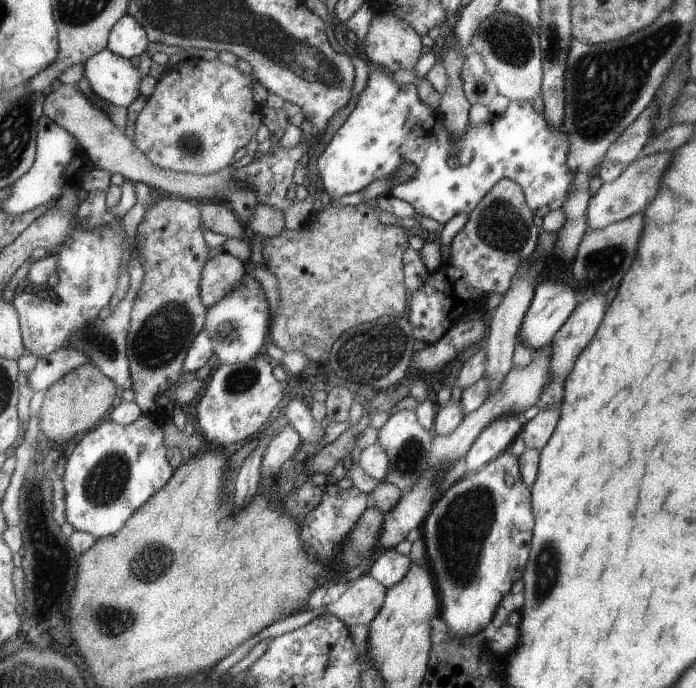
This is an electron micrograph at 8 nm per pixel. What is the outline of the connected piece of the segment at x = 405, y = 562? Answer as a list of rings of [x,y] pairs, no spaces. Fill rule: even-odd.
[[[395,549],[384,550],[375,561],[370,568],[369,575],[385,588],[398,584],[411,566],[410,555],[404,556]]]

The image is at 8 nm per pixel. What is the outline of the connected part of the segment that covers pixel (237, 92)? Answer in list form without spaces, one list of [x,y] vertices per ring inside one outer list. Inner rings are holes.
[[[198,55],[182,61],[178,68],[167,73],[158,80],[154,94],[148,98],[136,120],[133,144],[151,164],[165,170],[196,175],[222,171],[226,164],[232,162],[234,154],[242,146],[247,146],[258,132],[260,116],[252,100],[256,79],[244,74],[237,66],[224,64],[219,59],[209,62]]]

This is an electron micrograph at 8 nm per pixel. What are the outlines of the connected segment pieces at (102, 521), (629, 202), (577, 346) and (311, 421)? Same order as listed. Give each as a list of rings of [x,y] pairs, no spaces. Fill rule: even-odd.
[[[166,410],[148,412],[146,416],[142,414],[138,420],[132,424],[117,424],[113,421],[104,421],[93,432],[85,434],[84,438],[72,454],[66,460],[66,470],[63,474],[63,486],[66,500],[66,521],[75,530],[88,532],[96,538],[113,536],[121,531],[130,519],[135,515],[138,508],[143,507],[154,495],[169,483],[172,479],[172,466],[166,460],[166,446],[164,446],[165,420],[169,419]]]
[[[675,151],[648,156],[640,154],[632,162],[629,162],[626,171],[622,172],[618,179],[608,182],[608,184],[603,183],[589,201],[587,208],[588,229],[604,228],[604,226],[609,226],[642,211],[649,202],[657,197],[661,176],[667,171],[674,153]]]
[[[604,292],[604,294],[594,294],[594,296],[590,296],[590,298],[579,302],[573,315],[566,320],[565,326],[561,328],[561,331],[556,332],[551,343],[554,380],[550,380],[549,386],[546,387],[545,392],[541,396],[541,400],[538,403],[538,406],[541,408],[550,408],[550,406],[561,404],[561,401],[563,400],[563,385],[565,384],[566,378],[568,377],[570,370],[574,367],[580,352],[584,350],[596,335],[607,312],[605,309],[608,304],[606,294],[606,292]]]
[[[291,400],[286,406],[289,425],[300,434],[302,444],[319,445],[326,433],[322,420],[315,420],[310,407],[304,406],[305,401]]]

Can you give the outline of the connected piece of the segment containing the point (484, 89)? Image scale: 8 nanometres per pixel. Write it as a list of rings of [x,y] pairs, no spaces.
[[[469,52],[460,72],[462,87],[470,105],[488,105],[498,95],[496,86],[486,70],[484,58],[478,52]]]

